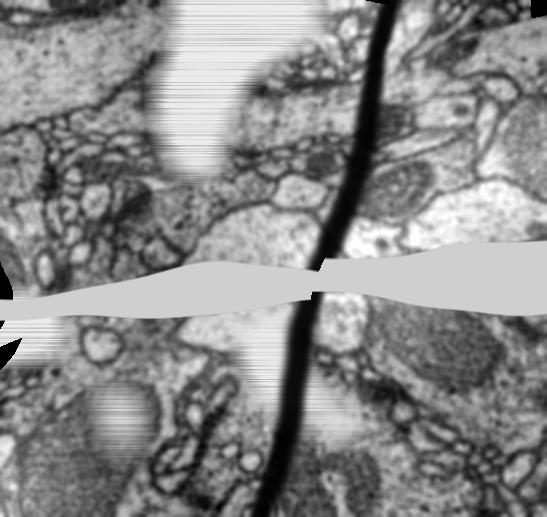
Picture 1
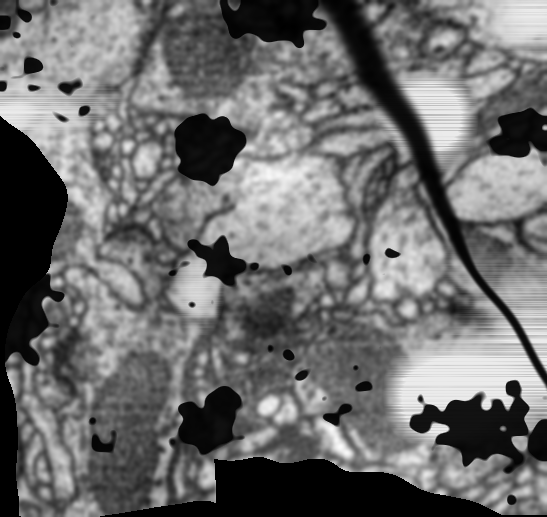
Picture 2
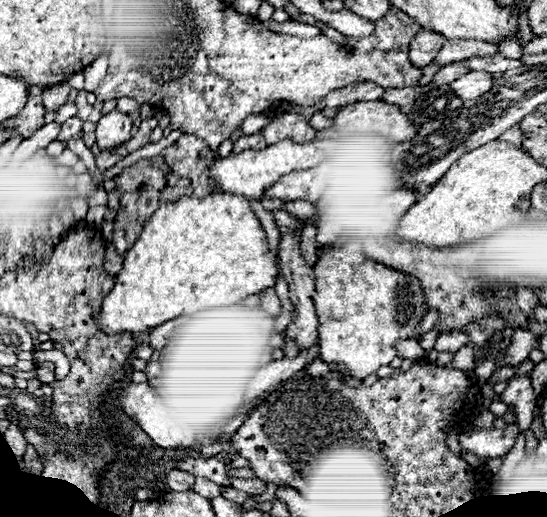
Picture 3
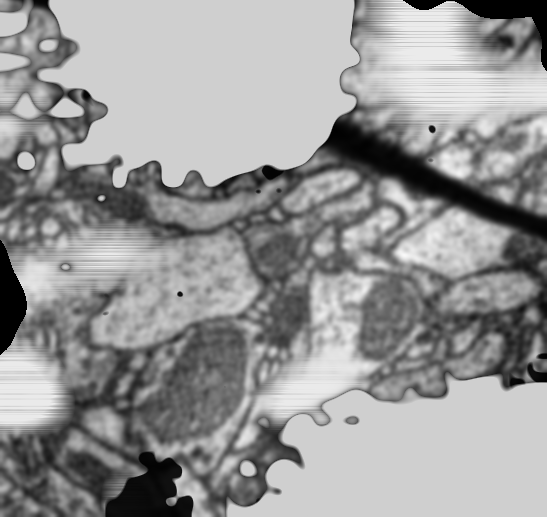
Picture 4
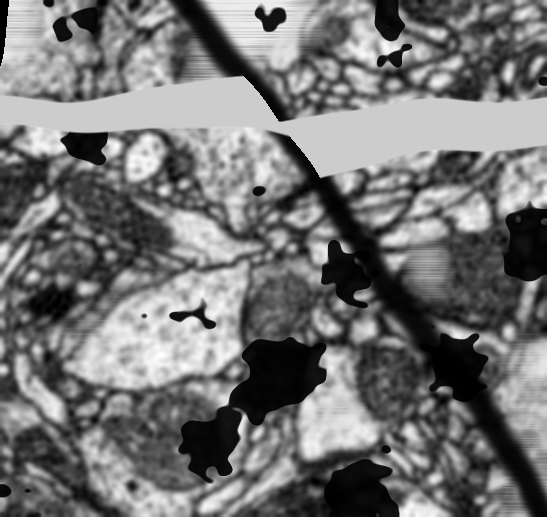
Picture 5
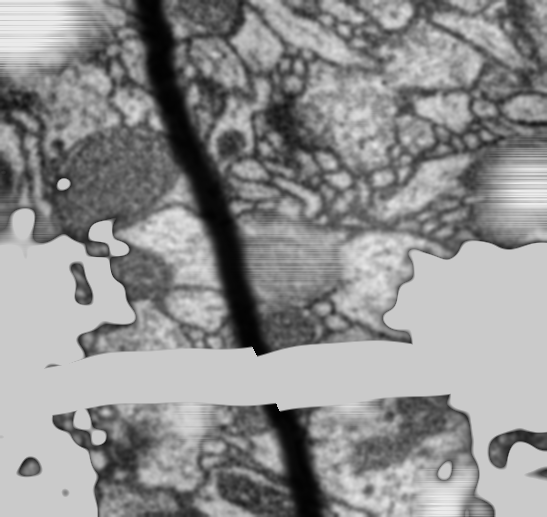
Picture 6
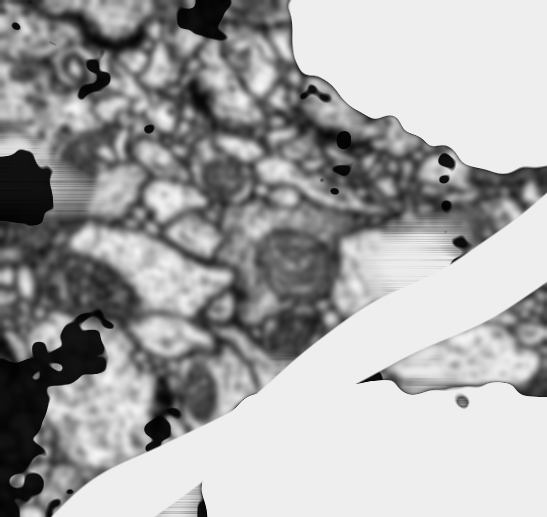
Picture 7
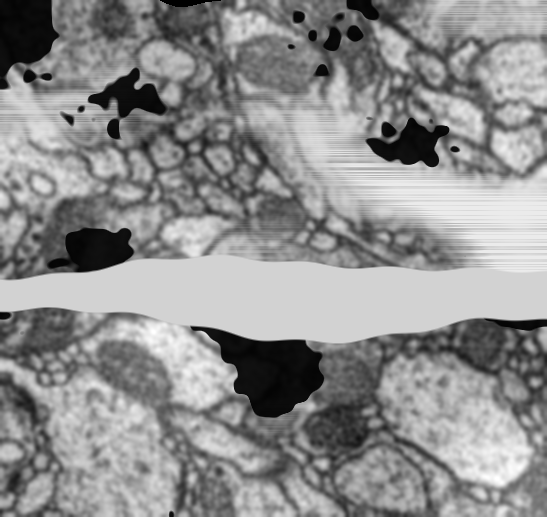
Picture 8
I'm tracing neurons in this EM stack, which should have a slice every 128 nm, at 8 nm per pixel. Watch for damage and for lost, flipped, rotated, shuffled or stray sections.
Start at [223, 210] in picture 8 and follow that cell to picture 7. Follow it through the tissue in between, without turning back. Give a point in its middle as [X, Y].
[157, 158]

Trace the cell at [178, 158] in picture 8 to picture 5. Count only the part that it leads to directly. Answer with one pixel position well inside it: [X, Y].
[365, 83]

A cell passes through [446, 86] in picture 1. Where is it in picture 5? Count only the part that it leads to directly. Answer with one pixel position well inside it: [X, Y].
[385, 217]

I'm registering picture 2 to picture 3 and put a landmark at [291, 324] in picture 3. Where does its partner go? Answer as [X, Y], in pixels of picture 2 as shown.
[341, 277]

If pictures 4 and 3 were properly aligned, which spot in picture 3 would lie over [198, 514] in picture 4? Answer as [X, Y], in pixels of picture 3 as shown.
[195, 478]

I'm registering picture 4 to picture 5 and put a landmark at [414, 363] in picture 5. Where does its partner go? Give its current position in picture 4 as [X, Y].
[399, 303]

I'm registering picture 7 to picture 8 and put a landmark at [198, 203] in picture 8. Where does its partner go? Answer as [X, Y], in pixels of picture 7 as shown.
[152, 173]

